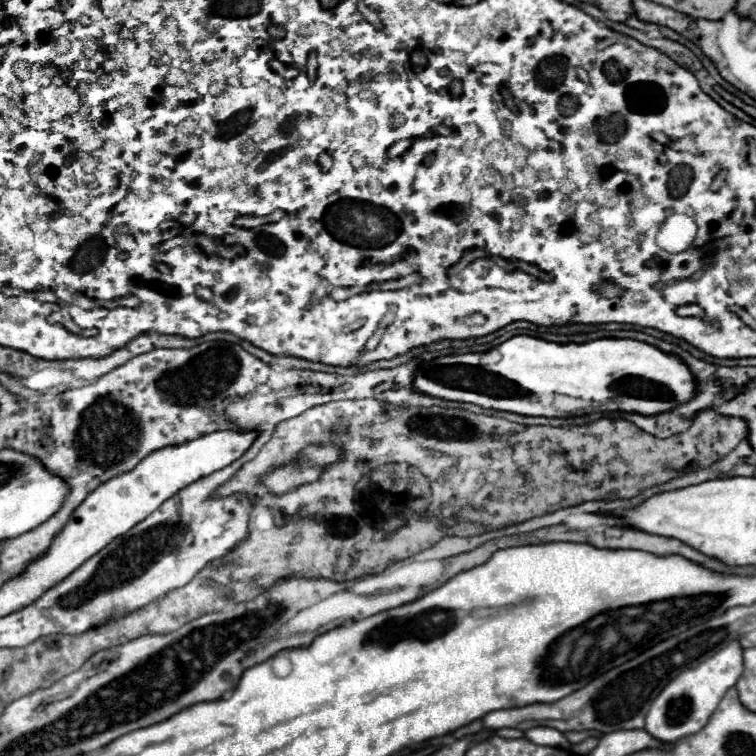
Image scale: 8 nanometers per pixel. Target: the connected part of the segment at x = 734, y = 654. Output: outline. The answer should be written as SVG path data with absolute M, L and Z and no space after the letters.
M731 642L719 652L715 652L711 658L703 660L697 668L683 670L675 680L671 680L661 694L653 700L651 710L645 720L645 730L663 742L677 742L687 736L697 734L717 708L719 700L725 696L729 688L735 686L743 672L743 648L739 642Z

